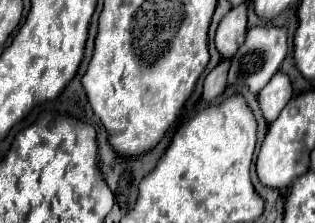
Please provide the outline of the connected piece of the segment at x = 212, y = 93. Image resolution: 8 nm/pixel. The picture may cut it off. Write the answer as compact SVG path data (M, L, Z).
M222 60L222 62L204 78L204 92L202 92L202 98L204 98L204 100L212 102L212 100L216 100L216 98L224 92L228 68L230 68L230 60Z

